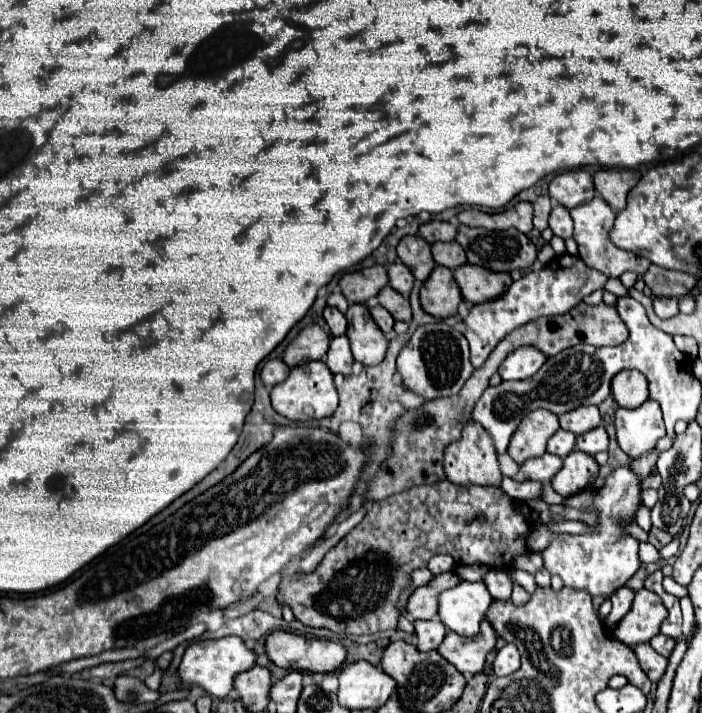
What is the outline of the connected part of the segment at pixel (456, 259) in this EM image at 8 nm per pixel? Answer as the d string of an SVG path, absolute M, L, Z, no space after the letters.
M437 242L431 246L433 258L437 264L447 266L449 270L455 270L467 262L463 248L457 242Z

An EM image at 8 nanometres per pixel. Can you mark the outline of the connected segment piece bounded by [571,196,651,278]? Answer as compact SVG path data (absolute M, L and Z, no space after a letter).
M595 196L593 200L577 206L571 210L571 216L573 216L573 222L575 222L575 242L579 246L579 258L589 266L589 268L595 268L603 274L607 274L609 278L619 278L623 272L631 270L635 274L643 274L647 268L649 268L649 260L643 258L643 256L637 256L637 254L631 254L631 252L625 252L625 250L619 250L611 240L609 240L609 230L613 226L613 220L615 220L615 212L601 200L601 196Z

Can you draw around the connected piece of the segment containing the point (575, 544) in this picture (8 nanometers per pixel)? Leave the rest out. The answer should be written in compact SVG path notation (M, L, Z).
M617 468L613 470L603 488L597 490L597 498L591 508L599 510L599 524L595 526L597 534L585 534L585 536L561 536L553 540L545 550L543 550L543 560L545 568L561 576L565 586L575 588L575 590L585 590L591 596L603 596L609 598L617 588L621 588L639 568L641 560L637 556L639 540L633 536L625 534L621 530L621 524L629 518L635 518L637 506L641 502L639 494L639 484L641 480L633 474L629 468Z

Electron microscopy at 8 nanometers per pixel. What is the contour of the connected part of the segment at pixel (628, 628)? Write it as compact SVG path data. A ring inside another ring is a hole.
M641 588L635 594L631 610L617 622L613 636L627 646L637 646L643 642L649 642L653 636L659 634L659 626L667 616L667 608L663 606L661 598L651 592Z

